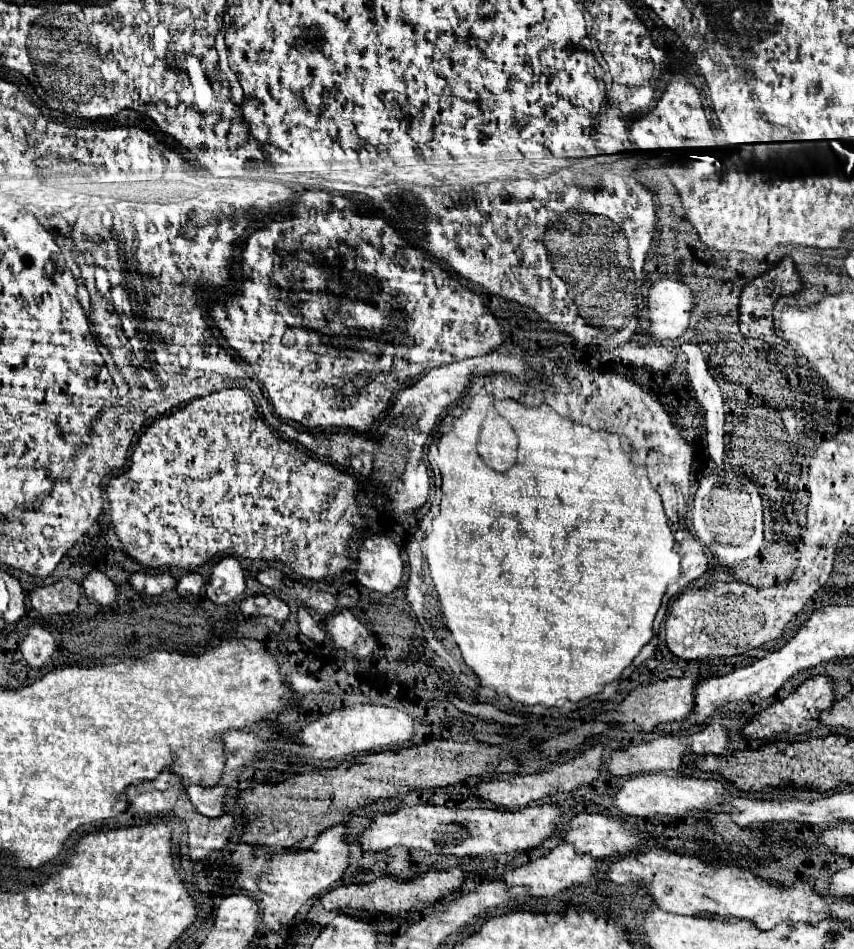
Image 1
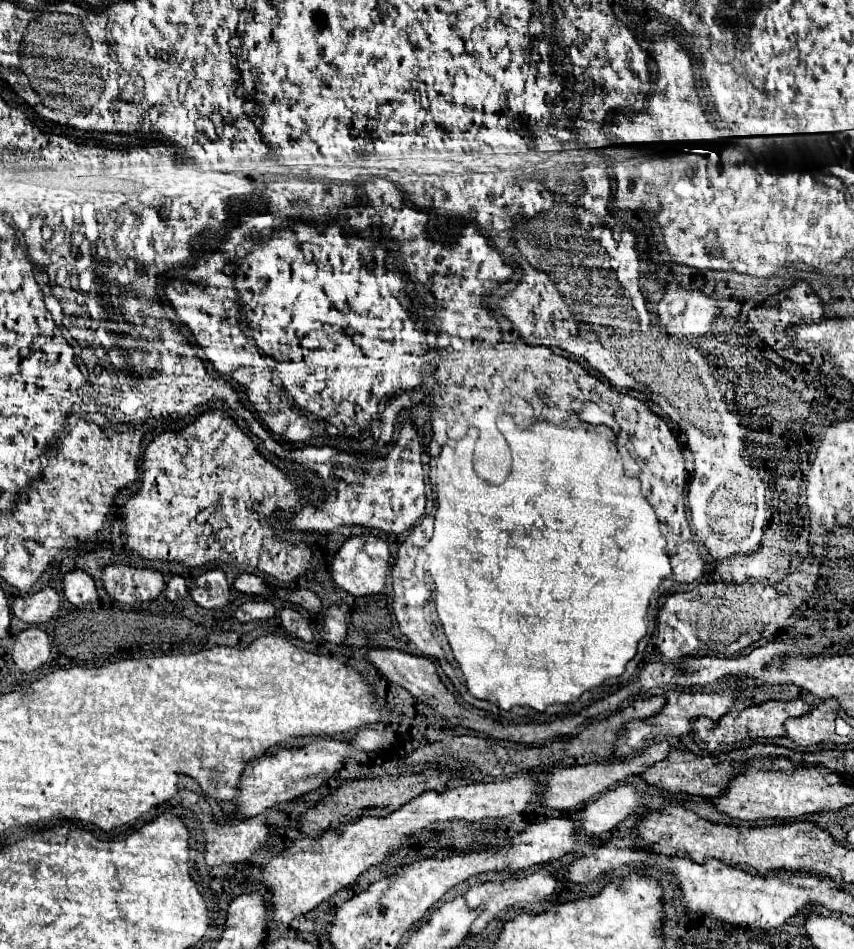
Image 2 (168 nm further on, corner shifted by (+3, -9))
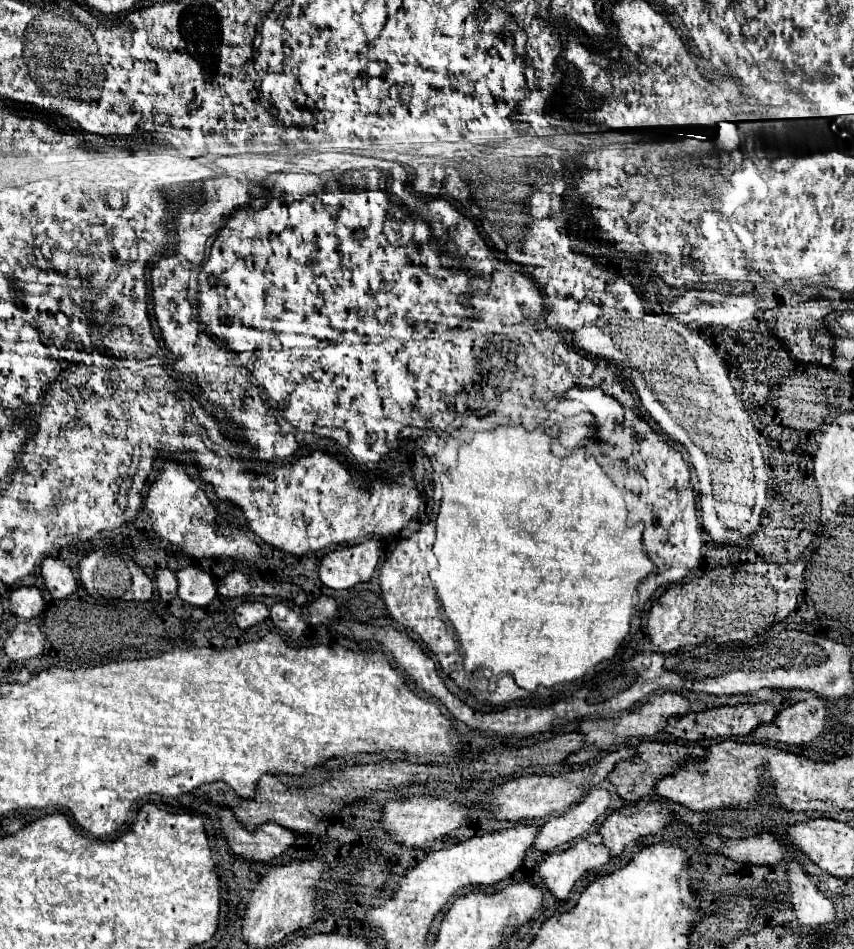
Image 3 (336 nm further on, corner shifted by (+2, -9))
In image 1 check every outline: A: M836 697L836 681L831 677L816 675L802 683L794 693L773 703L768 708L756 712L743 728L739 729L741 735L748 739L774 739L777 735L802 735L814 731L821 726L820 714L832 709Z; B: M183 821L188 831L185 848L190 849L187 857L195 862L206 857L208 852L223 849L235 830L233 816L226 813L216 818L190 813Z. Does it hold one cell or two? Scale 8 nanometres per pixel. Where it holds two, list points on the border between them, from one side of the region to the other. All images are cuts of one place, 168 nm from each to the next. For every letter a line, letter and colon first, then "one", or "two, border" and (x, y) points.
A: one
B: one

